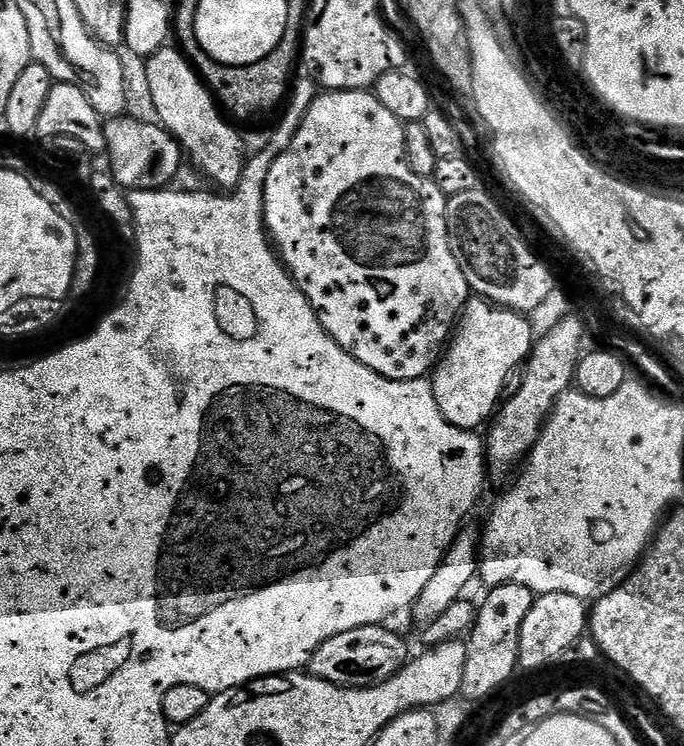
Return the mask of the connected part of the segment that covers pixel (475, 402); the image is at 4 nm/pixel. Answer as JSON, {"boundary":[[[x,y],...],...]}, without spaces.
{"boundary":[[[483,298],[469,299],[430,380],[444,417],[469,430],[487,425],[501,403],[506,374],[527,361],[533,343],[532,322],[527,315],[498,308]]]}

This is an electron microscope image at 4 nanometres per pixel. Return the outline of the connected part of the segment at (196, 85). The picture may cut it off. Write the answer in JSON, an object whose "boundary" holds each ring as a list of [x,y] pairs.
{"boundary":[[[172,46],[158,49],[147,57],[145,64],[148,65],[144,68],[144,80],[148,83],[148,96],[156,107],[155,119],[179,142],[187,159],[189,156],[218,187],[235,189],[246,172],[244,144],[239,134],[224,121],[225,113],[204,101],[206,85],[196,69],[183,52]]]}

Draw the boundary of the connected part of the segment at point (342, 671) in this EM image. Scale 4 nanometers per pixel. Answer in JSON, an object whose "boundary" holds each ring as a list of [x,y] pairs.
{"boundary":[[[371,624],[346,630],[346,634],[334,634],[334,638],[322,642],[322,646],[312,652],[306,668],[319,680],[343,688],[368,688],[372,684],[389,680],[409,659],[408,644],[398,633],[391,632],[384,624]]]}

